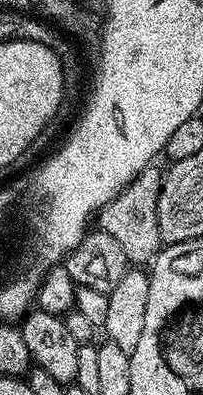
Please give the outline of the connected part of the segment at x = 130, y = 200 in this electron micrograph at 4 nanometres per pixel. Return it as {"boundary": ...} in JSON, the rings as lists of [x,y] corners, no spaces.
{"boundary":[[[153,165],[143,168],[143,170],[100,211],[95,219],[96,226],[100,228],[100,230],[111,233],[111,237],[115,237],[115,241],[119,241],[119,246],[122,247],[123,253],[127,253],[129,262],[133,265],[148,264],[163,246],[161,234],[159,233],[159,213],[157,212],[163,175],[160,170],[157,172],[155,168],[156,166]]]}

